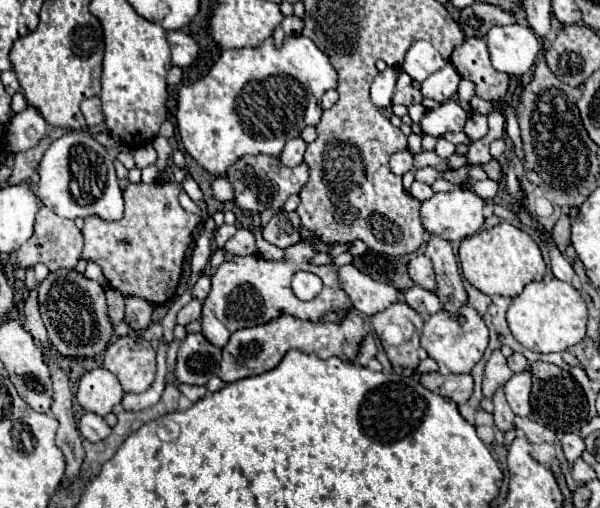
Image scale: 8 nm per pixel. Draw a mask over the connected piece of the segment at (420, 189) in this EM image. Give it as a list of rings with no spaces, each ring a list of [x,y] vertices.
[[[413,181],[413,185],[411,185],[411,195],[417,197],[419,201],[427,201],[427,199],[433,197],[433,189],[431,189],[427,183]]]

